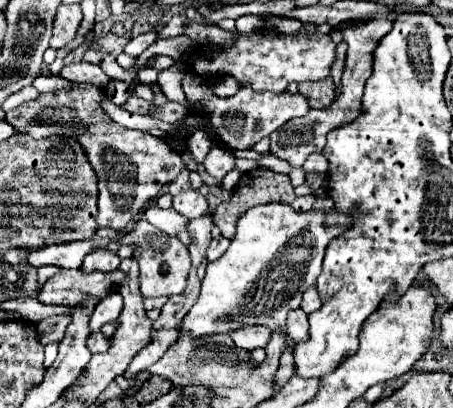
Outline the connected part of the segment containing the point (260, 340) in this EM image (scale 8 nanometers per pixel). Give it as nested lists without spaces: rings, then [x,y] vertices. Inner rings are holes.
[[[243,327],[241,331],[233,331],[233,341],[237,343],[237,347],[243,349],[265,349],[269,339],[271,339],[271,331],[267,327]]]

